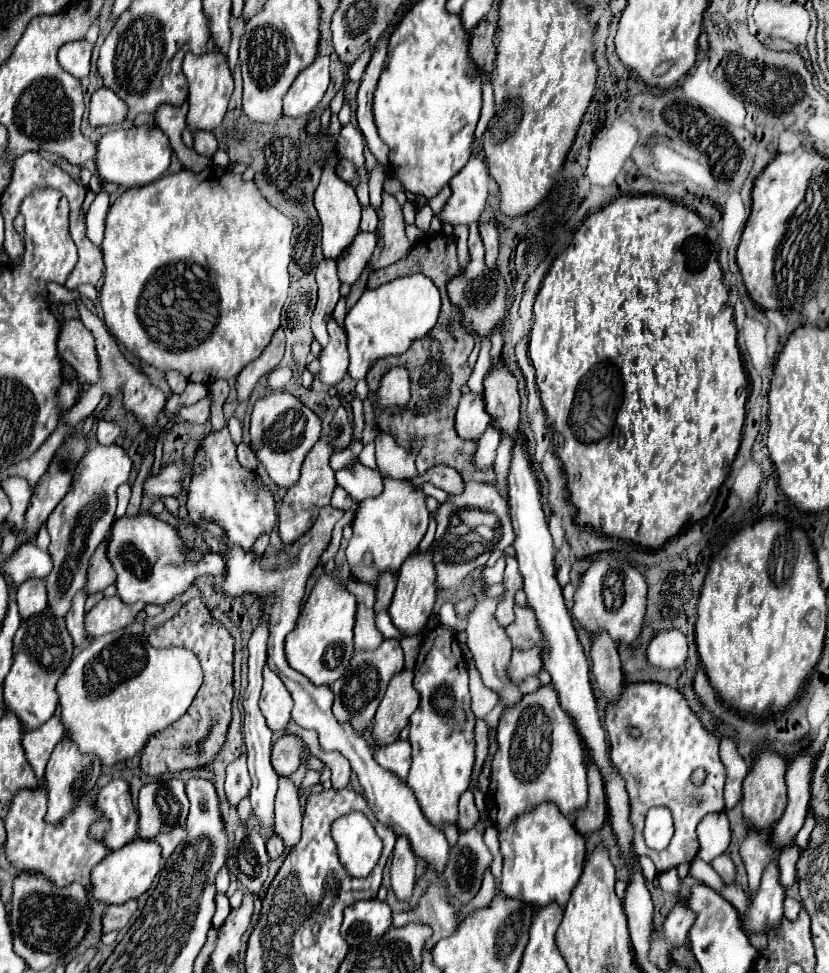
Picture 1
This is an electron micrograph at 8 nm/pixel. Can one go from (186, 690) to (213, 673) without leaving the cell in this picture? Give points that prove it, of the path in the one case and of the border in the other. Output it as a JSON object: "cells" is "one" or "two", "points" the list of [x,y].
{"cells":"two","points":[[170,726],[181,717],[184,717],[190,704],[194,701],[203,680],[202,667],[198,658],[196,658],[193,652],[181,647]]}

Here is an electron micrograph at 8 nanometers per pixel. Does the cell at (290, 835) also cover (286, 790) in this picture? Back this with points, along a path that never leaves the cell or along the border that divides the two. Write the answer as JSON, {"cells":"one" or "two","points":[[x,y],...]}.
{"cells":"one","points":[[290,813]]}

